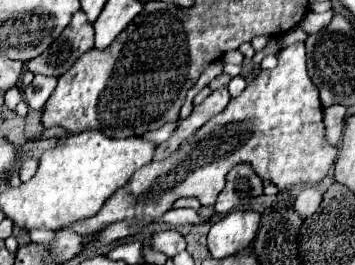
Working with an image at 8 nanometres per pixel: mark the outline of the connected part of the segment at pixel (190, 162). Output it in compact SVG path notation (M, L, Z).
M294 43L284 47L278 53L278 65L274 69L260 71L242 91L242 95L230 99L228 107L220 115L212 117L202 129L198 129L188 141L184 141L168 159L152 161L142 169L138 169L130 179L130 187L122 187L120 191L116 191L116 195L108 199L108 203L102 207L98 215L94 215L92 219L72 223L68 225L68 229L74 229L80 235L92 235L116 221L158 219L180 197L196 197L202 205L214 205L216 197L226 185L228 171L240 163L250 163L254 173L264 183L276 185L278 191L286 191L292 185L304 185L304 183L318 185L330 173L336 157L338 157L338 147L326 141L322 103L318 99L318 87L310 81L306 69L304 43Z

